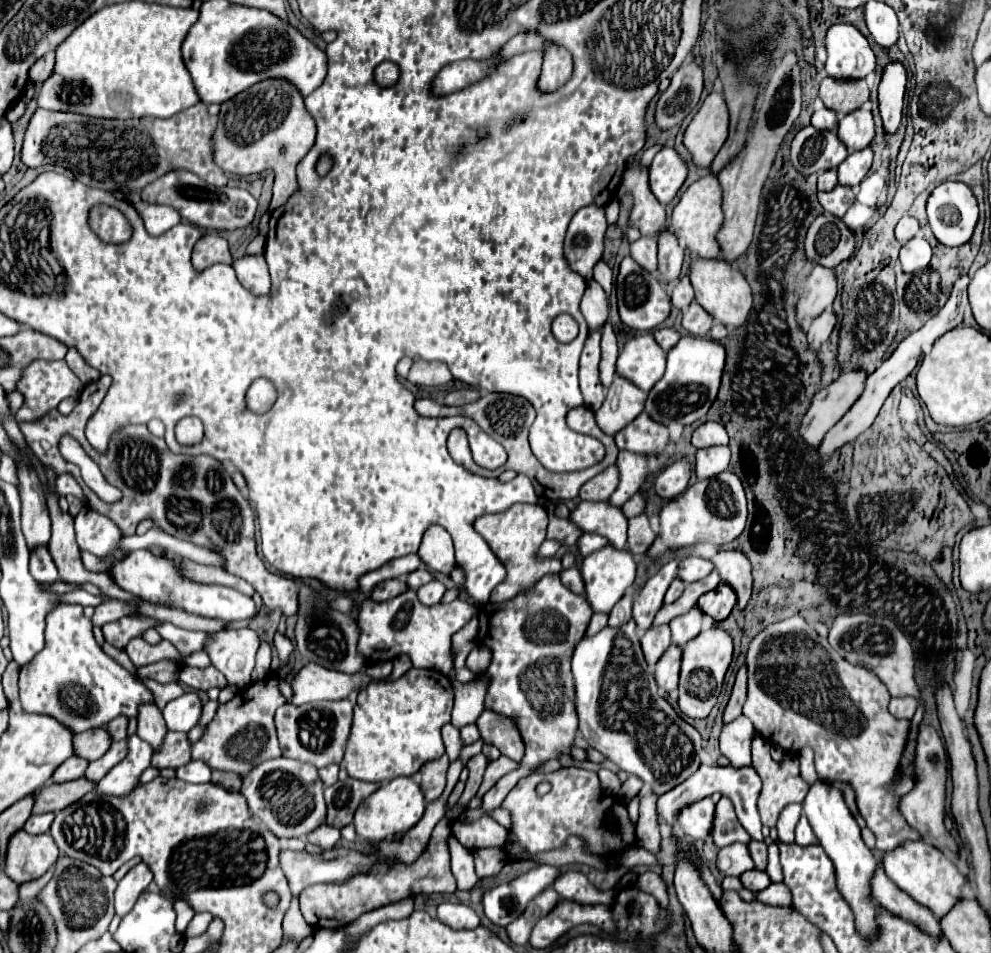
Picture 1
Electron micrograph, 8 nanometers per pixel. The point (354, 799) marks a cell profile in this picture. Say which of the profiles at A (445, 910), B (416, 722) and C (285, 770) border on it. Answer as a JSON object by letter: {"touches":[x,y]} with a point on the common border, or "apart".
{"A":"apart","B":{"touches":[364,780]},"C":{"touches":[325,804]}}

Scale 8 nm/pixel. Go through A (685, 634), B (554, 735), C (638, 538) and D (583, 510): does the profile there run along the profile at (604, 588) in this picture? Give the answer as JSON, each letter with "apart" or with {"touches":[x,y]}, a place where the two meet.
{"A":"apart","B":{"touches":[589,604]},"C":{"touches":[630,551]},"D":{"touches":[616,546]}}

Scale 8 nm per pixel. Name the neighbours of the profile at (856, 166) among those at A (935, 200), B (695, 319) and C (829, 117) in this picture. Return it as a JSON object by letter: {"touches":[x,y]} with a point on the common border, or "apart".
{"A":"apart","B":"apart","C":"apart"}

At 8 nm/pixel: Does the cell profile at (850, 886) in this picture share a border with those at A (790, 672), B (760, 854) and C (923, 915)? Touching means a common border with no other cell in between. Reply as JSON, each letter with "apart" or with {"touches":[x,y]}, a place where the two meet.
{"A":{"touches":[825,780]},"B":"apart","C":{"touches":[870,879]}}

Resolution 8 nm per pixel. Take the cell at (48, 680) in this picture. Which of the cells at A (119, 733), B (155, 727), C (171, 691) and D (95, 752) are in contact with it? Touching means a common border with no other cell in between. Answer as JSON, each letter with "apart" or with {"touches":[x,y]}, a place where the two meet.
{"A":{"touches":[115,718]},"B":{"touches":[140,705]},"C":{"touches":[148,688]},"D":{"touches":[88,730]}}

